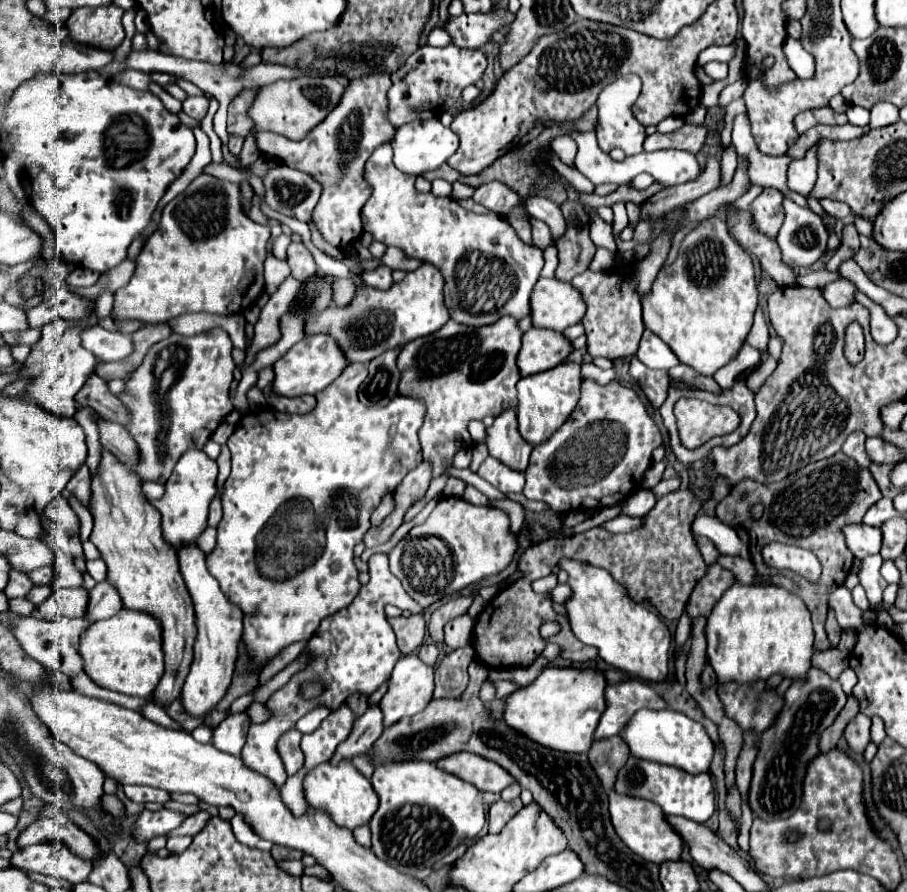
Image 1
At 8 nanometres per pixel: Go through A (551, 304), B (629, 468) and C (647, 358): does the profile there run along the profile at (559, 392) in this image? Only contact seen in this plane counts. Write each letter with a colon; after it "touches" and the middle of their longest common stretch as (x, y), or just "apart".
A: apart
B: touches (567, 418)
C: apart

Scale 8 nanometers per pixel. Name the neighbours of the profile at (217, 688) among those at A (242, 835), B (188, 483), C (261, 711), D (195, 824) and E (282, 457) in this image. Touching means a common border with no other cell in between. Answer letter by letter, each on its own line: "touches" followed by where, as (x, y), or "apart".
A: apart
B: touches (186, 543)
C: apart
D: apart
E: touches (224, 595)

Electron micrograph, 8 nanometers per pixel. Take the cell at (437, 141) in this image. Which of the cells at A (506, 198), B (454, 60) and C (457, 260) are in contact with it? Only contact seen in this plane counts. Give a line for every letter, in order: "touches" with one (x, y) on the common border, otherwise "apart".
A: apart
B: touches (416, 119)
C: touches (394, 163)

